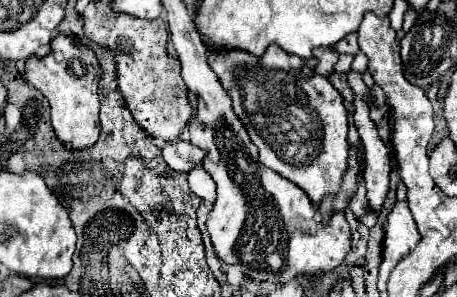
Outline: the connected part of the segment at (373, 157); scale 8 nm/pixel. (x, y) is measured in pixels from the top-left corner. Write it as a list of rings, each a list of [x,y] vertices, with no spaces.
[[[350,69],[348,82],[354,91],[354,120],[360,134],[360,140],[366,148],[366,170],[364,170],[364,182],[368,190],[368,202],[378,212],[384,204],[384,198],[388,194],[388,180],[390,180],[390,148],[382,138],[378,136],[376,124],[368,118],[370,108],[365,103],[365,95],[369,88],[362,79],[362,74]]]

